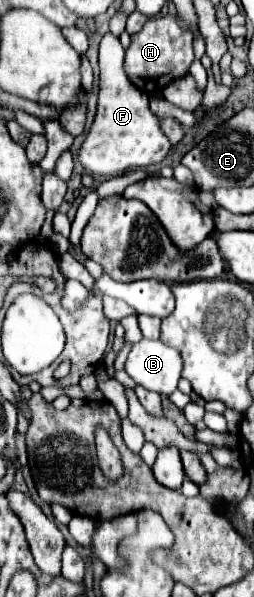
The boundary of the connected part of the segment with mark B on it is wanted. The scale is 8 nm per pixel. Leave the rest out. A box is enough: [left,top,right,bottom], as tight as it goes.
[124,339,182,395]

